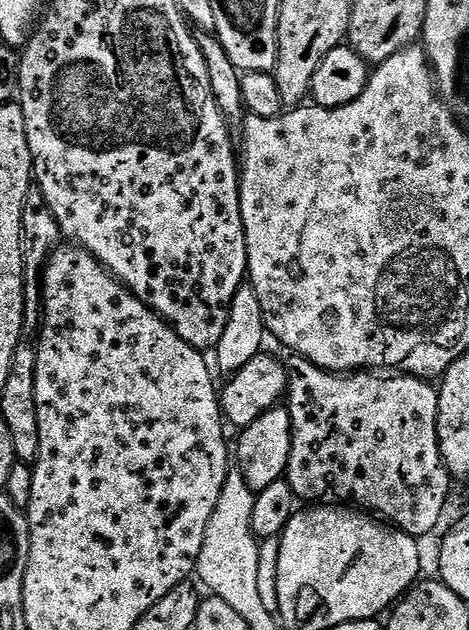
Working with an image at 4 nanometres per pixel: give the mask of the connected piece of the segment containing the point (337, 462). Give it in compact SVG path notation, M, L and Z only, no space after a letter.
M294 355L293 361L288 361L288 393L287 409L290 414L293 437L291 438L290 460L285 470L285 476L289 481L294 497L298 501L320 502L325 506L356 506L382 521L388 522L392 527L406 532L408 536L422 538L428 532L437 528L441 515L445 512L445 503L449 500L449 483L451 477L445 471L445 465L441 463L441 447L437 437L437 401L438 389L433 388L428 379L420 376L406 376L404 374L374 374L369 370L362 370L352 374L338 374L329 372L325 368L315 366L310 360Z

